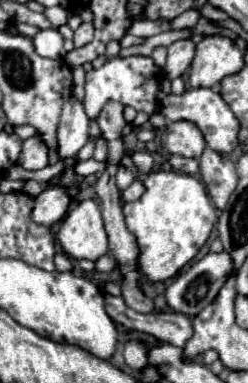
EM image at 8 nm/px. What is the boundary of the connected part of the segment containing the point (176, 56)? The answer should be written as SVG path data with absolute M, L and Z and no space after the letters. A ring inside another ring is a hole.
M182 39L182 41L176 41L168 47L168 59L166 59L166 65L164 65L164 77L166 79L176 79L176 77L182 77L186 73L186 69L190 67L192 59L194 59L194 41L192 39Z

